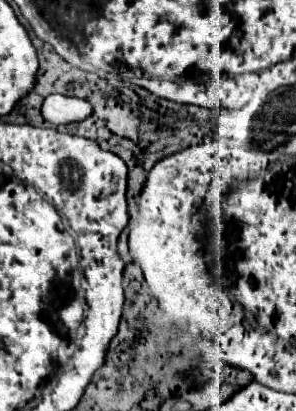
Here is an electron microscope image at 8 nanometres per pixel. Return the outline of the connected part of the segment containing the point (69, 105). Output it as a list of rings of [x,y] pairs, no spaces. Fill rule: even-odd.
[[[47,95],[41,105],[41,117],[55,125],[83,121],[87,115],[91,115],[91,105],[87,101],[75,99],[75,97]]]

